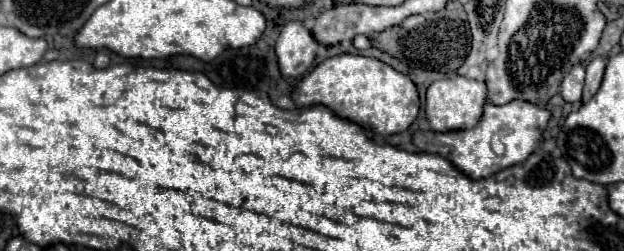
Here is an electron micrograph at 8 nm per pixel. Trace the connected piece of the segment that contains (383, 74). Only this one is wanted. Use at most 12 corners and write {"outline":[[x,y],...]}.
{"outline":[[340,54],[292,90],[382,136],[420,110],[408,76],[376,58]]}

